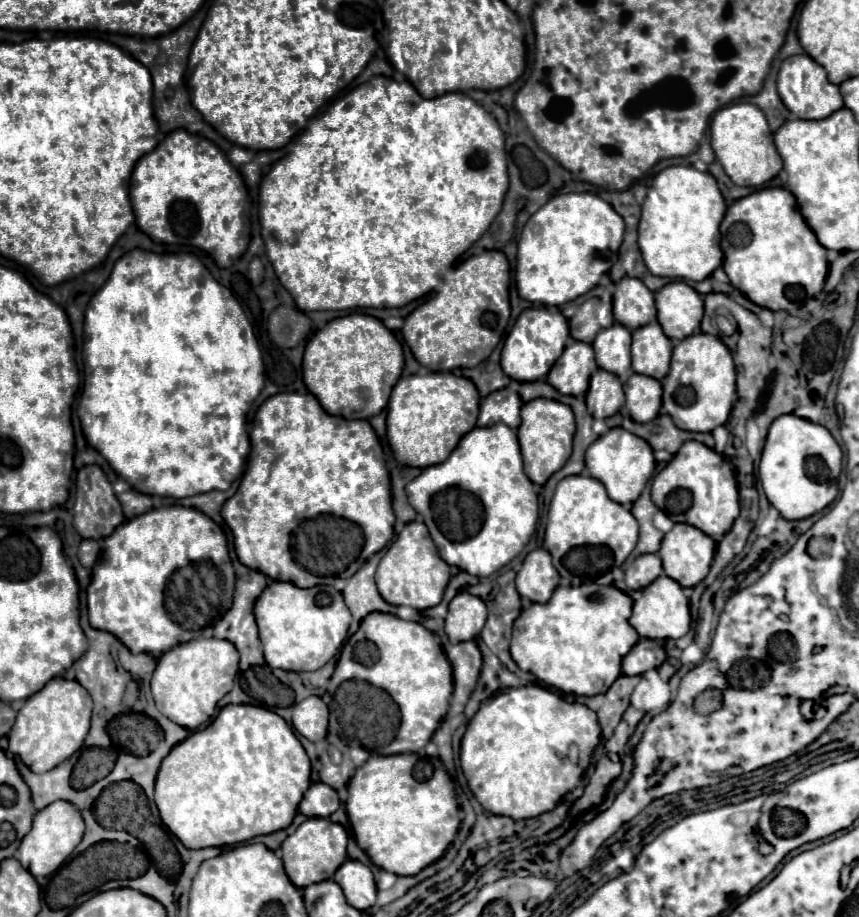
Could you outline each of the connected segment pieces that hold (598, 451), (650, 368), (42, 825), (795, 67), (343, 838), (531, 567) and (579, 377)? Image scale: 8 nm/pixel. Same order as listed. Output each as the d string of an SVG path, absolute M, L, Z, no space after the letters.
M611 428L607 434L599 436L587 448L585 466L587 466L589 476L599 480L605 486L611 500L615 500L619 504L631 504L631 502L635 502L639 498L645 484L653 476L655 458L653 458L651 446L643 438L631 434L631 432L623 430L623 428Z
M657 322L637 328L633 332L631 356L633 356L633 370L661 380L669 372L669 362L673 351L673 342L663 334Z
M57 800L43 810L39 810L33 818L31 832L21 840L19 846L19 862L33 874L33 876L49 876L53 874L59 866L67 862L79 840L83 838L85 832L85 822L81 818L81 812L63 800Z
M807 54L789 56L787 60L783 60L777 76L777 90L783 104L789 108L789 112L793 112L797 118L803 118L803 120L821 120L831 116L835 110L843 108L839 86L831 84L827 80L825 68L819 66L815 60L811 60Z
M327 818L305 820L287 840L281 844L283 864L289 880L297 888L307 888L309 884L333 878L335 870L347 860L347 832L341 824L333 824Z
M543 548L529 552L515 578L519 596L529 602L545 604L551 598L551 592L557 588L557 584L559 572L555 572L551 564L551 554Z
M569 342L563 356L553 364L547 382L563 394L579 396L589 388L589 378L597 370L591 344Z

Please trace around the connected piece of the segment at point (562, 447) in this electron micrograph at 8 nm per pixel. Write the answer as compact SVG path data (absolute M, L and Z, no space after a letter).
M535 398L531 402L525 402L521 408L521 426L517 430L525 474L531 478L533 484L543 486L553 472L557 472L571 456L571 442L575 434L575 418L569 406L547 400L547 398Z

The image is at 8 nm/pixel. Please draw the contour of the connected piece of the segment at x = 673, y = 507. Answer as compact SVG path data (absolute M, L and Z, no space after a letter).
M685 442L673 460L653 478L651 482L651 500L653 504L663 510L673 522L691 524L705 532L707 536L723 536L731 530L731 524L739 516L739 488L736 476L731 470L731 464L725 456L717 454L715 450L707 448L701 442Z

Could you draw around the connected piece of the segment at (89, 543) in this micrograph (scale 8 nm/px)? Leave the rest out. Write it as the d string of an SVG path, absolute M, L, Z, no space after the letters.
M83 540L79 544L79 562L85 566L85 568L93 568L97 556L99 556L99 544L95 540Z

